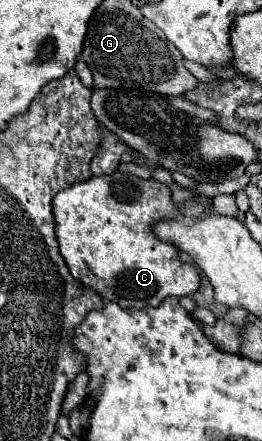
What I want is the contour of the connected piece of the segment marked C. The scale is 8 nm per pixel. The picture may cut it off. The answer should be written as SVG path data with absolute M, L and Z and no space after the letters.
M115 171L113 175L91 177L83 183L71 185L65 191L59 191L53 199L53 221L55 235L59 243L61 257L65 259L73 279L95 289L101 299L115 301L121 307L143 309L147 305L159 305L167 297L191 295L199 289L199 271L193 265L179 261L177 249L159 241L151 233L155 219L173 217L175 205L171 201L171 191L167 185L155 179L137 179L135 175Z

